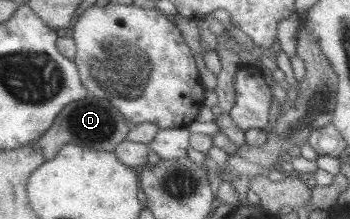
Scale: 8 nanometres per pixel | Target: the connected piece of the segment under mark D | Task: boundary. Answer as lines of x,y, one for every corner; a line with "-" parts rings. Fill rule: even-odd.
89,95
80,101
73,101
61,111
61,119
51,125
51,129
38,139
38,145
42,150
46,161
55,158
55,155
67,145
75,143
81,147
90,148
94,151
115,152
121,141
127,139
131,123
119,113
119,110
103,99

